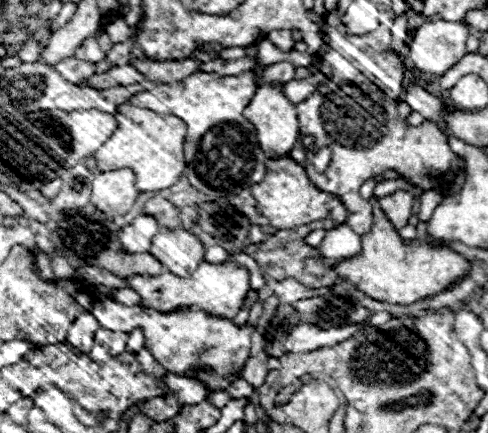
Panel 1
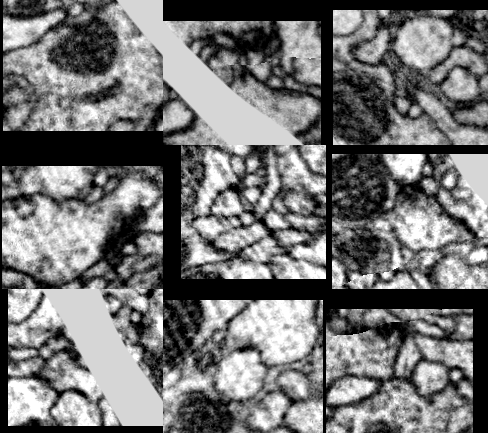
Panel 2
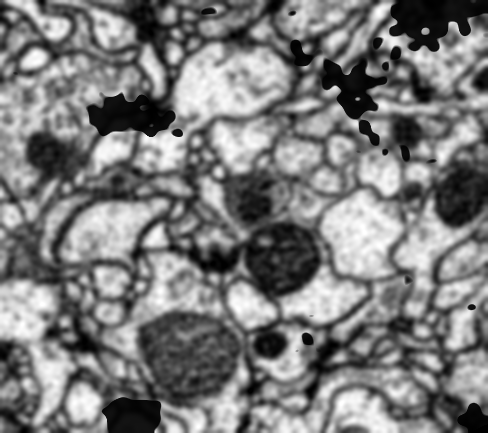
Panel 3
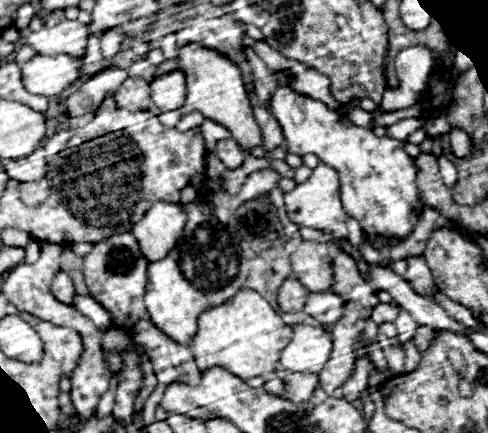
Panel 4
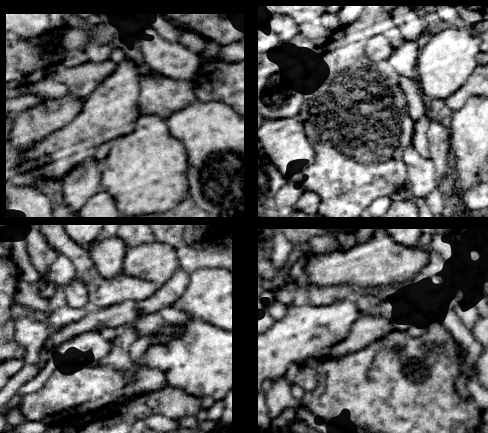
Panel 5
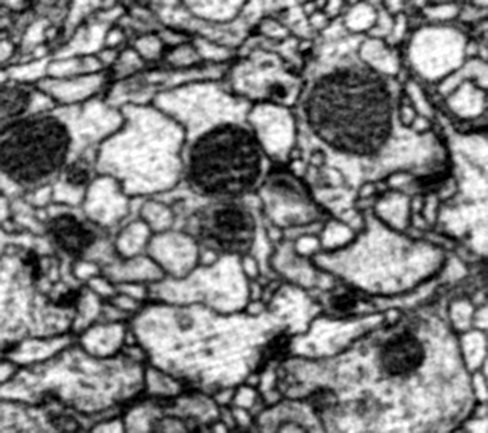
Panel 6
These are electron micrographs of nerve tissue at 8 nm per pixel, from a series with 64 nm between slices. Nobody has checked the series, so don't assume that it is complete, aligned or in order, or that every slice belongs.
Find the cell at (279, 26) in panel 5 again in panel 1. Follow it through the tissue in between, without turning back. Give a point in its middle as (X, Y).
(284, 42)

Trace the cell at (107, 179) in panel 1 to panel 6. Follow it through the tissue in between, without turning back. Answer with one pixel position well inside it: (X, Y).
(105, 204)

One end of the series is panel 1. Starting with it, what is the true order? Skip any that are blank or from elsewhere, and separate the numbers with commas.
1, 2, 6, 3, 4, 5

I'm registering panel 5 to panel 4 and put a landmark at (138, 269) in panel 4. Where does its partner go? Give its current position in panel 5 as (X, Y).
(263, 103)

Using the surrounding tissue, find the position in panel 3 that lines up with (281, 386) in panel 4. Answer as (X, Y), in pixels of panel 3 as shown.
(416, 198)

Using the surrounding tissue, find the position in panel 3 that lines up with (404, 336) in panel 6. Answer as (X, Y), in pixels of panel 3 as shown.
(50, 169)

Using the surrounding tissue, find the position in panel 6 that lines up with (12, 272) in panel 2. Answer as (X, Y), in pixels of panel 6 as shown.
(167, 377)

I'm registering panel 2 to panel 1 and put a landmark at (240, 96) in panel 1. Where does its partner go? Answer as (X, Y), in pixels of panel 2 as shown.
(44, 393)

